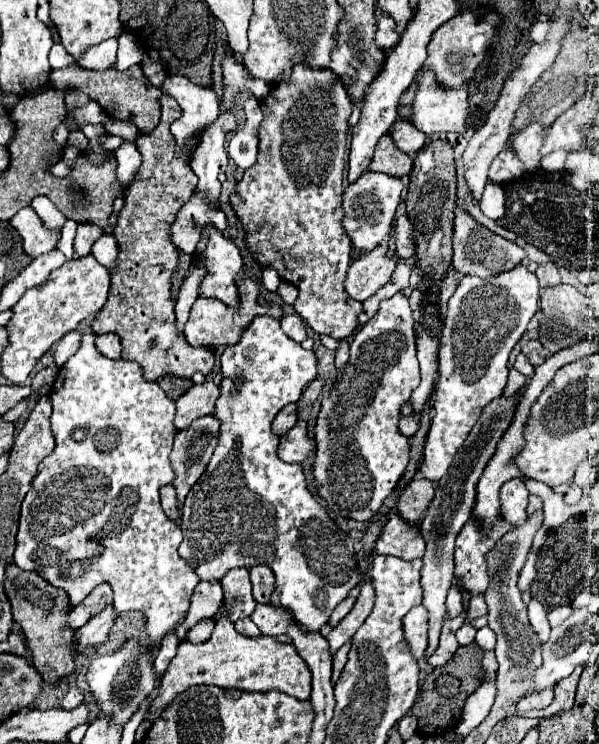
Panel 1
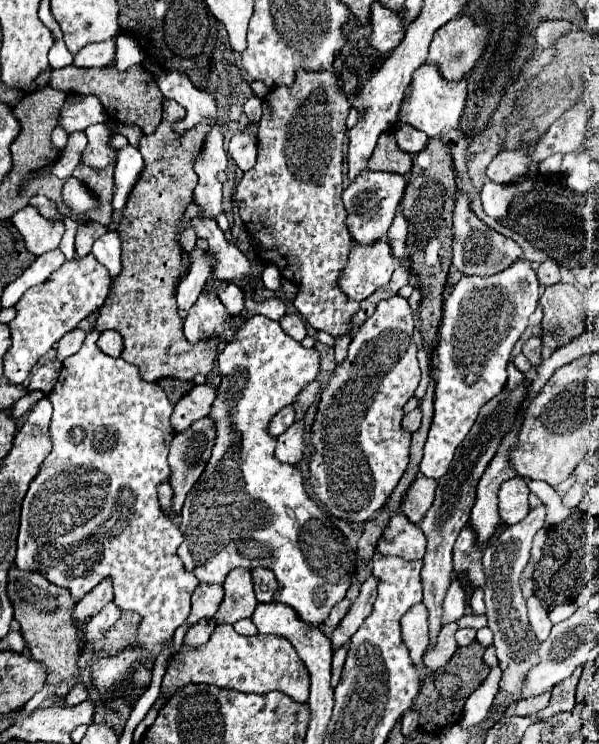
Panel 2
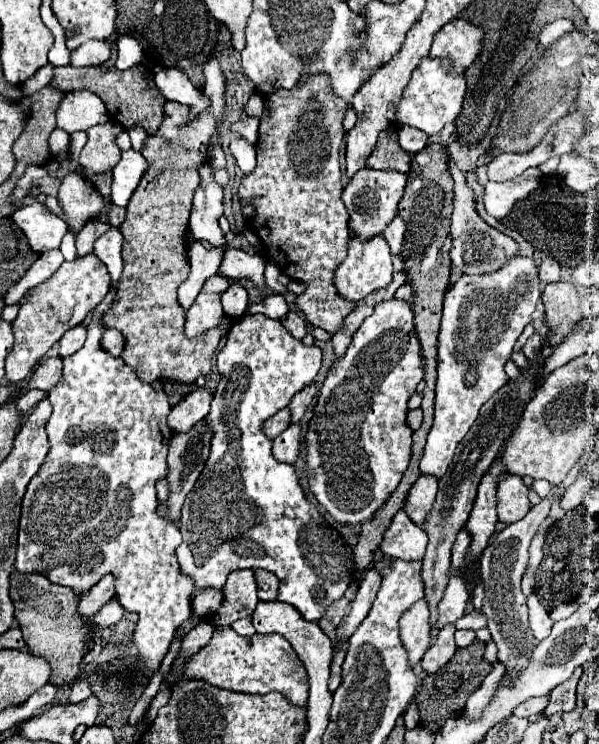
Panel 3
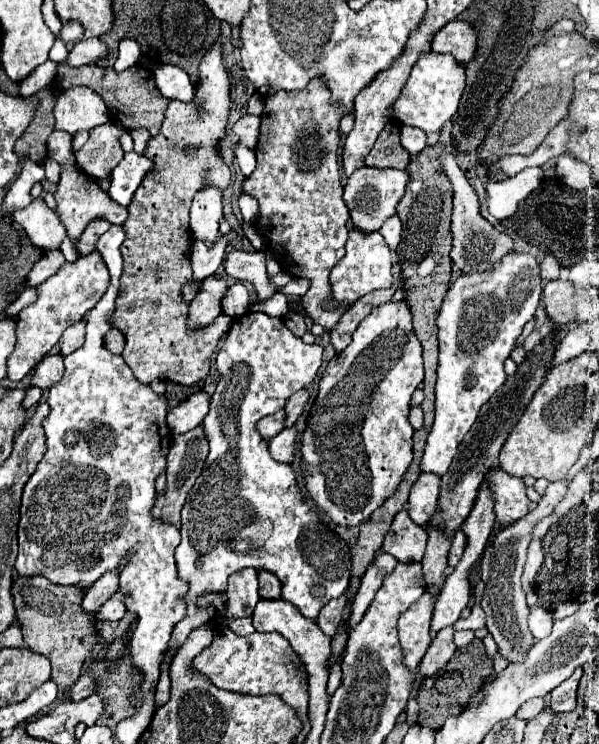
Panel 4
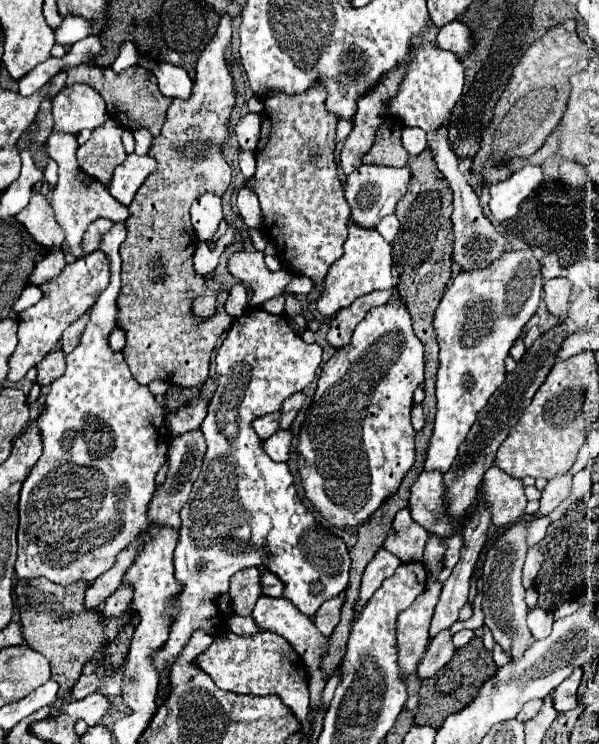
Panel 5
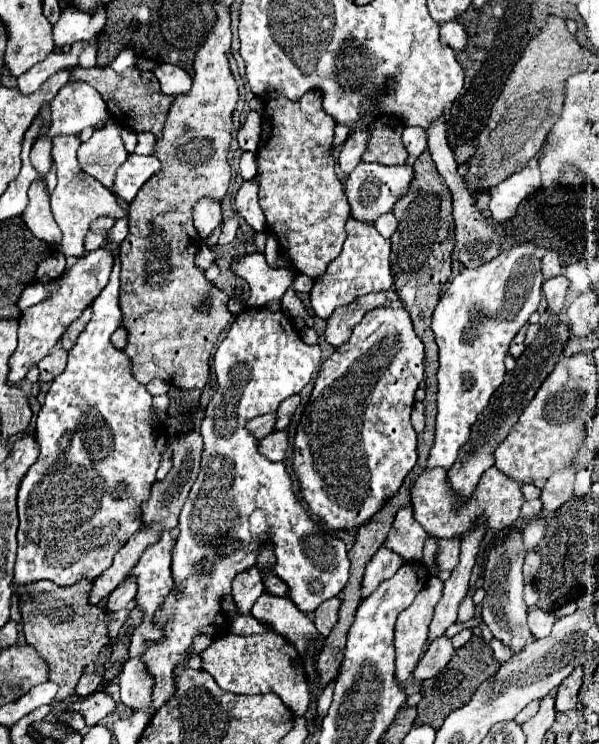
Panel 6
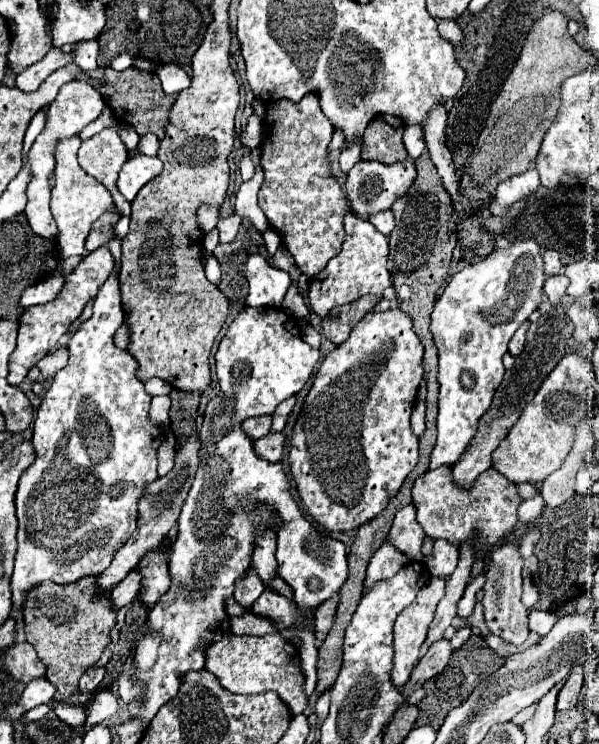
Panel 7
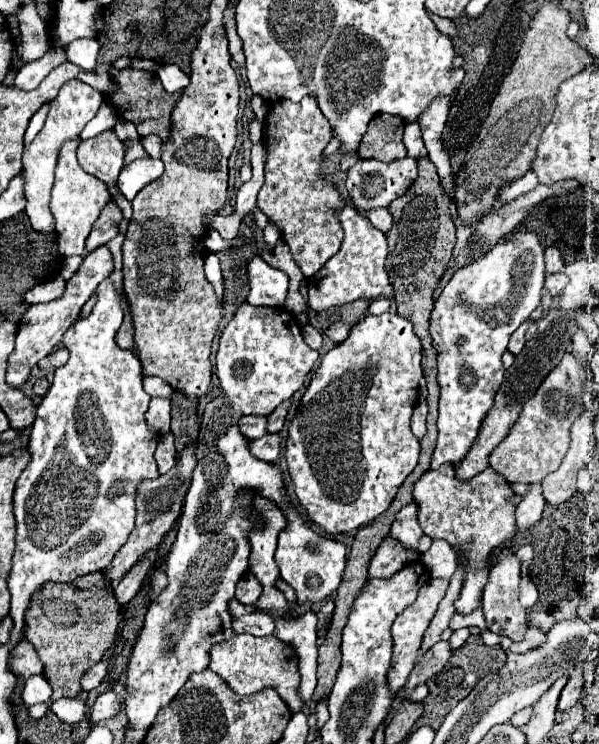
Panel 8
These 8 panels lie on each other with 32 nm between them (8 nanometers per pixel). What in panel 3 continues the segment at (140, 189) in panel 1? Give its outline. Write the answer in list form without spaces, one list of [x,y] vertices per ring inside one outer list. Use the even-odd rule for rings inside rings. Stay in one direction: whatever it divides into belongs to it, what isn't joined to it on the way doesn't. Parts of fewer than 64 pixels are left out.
[[[210,56],[204,62],[203,74],[205,84],[201,89],[202,93],[210,99],[211,110],[200,114],[199,118],[180,126],[182,122],[186,122],[186,106],[178,104],[178,102],[166,102],[164,104],[164,122],[160,124],[158,132],[154,136],[148,136],[144,146],[142,146],[142,156],[148,162],[148,170],[142,176],[142,182],[138,184],[138,188],[134,190],[128,206],[126,206],[126,220],[120,224],[120,232],[124,236],[124,246],[122,246],[122,260],[124,260],[124,272],[120,276],[120,280],[116,282],[116,296],[114,296],[114,304],[102,314],[100,322],[106,328],[116,328],[122,332],[126,344],[124,344],[124,352],[122,358],[126,360],[126,364],[136,366],[138,378],[142,382],[154,382],[154,380],[178,380],[184,384],[192,384],[198,376],[206,376],[212,368],[212,358],[216,354],[218,342],[222,338],[222,334],[226,332],[230,318],[224,318],[222,324],[214,330],[208,330],[204,336],[198,336],[196,340],[188,340],[184,336],[184,314],[186,310],[182,310],[178,306],[176,300],[176,290],[178,284],[184,282],[186,274],[190,274],[190,264],[188,264],[188,256],[186,256],[186,246],[182,242],[186,228],[188,228],[188,212],[190,212],[190,204],[192,204],[192,196],[194,190],[198,188],[198,162],[202,162],[202,158],[206,158],[206,146],[210,142],[210,138],[220,130],[220,118],[224,112],[224,76],[218,64],[216,56]]]

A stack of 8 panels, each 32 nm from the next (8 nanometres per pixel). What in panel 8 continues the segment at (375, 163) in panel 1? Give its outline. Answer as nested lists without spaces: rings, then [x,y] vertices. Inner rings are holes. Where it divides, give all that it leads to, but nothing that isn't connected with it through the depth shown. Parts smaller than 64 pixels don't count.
[[[380,114],[370,120],[368,130],[360,142],[360,158],[376,158],[382,162],[394,162],[406,156],[402,144],[404,120],[392,114]]]

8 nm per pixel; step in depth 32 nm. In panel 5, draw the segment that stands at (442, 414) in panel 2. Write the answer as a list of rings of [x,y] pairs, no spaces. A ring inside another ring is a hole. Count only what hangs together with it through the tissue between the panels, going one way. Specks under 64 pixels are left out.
[[[510,250],[498,262],[490,264],[490,268],[462,272],[448,286],[434,316],[434,328],[436,328],[438,344],[440,344],[440,366],[438,366],[438,380],[436,380],[436,400],[438,400],[436,408],[438,410],[436,410],[436,420],[434,420],[428,452],[424,458],[424,470],[446,472],[452,466],[458,454],[458,446],[466,438],[478,412],[482,410],[482,406],[486,406],[488,398],[504,382],[506,378],[504,360],[514,340],[522,334],[524,324],[534,316],[540,296],[542,296],[540,262],[532,254],[532,250]]]

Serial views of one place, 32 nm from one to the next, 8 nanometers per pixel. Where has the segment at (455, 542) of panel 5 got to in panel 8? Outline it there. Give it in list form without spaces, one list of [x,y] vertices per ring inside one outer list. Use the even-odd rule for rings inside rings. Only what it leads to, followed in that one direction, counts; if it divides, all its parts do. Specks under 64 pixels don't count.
[[[434,540],[432,548],[426,554],[422,554],[422,562],[432,578],[450,580],[458,566],[458,556],[446,540]]]

